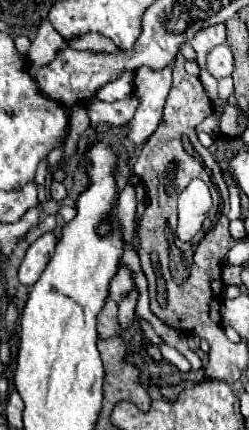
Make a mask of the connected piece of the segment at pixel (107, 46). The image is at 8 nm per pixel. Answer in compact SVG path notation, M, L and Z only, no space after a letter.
M92 32L72 38L72 40L68 41L68 45L76 50L92 50L96 52L116 52L116 50L120 50L109 38Z

